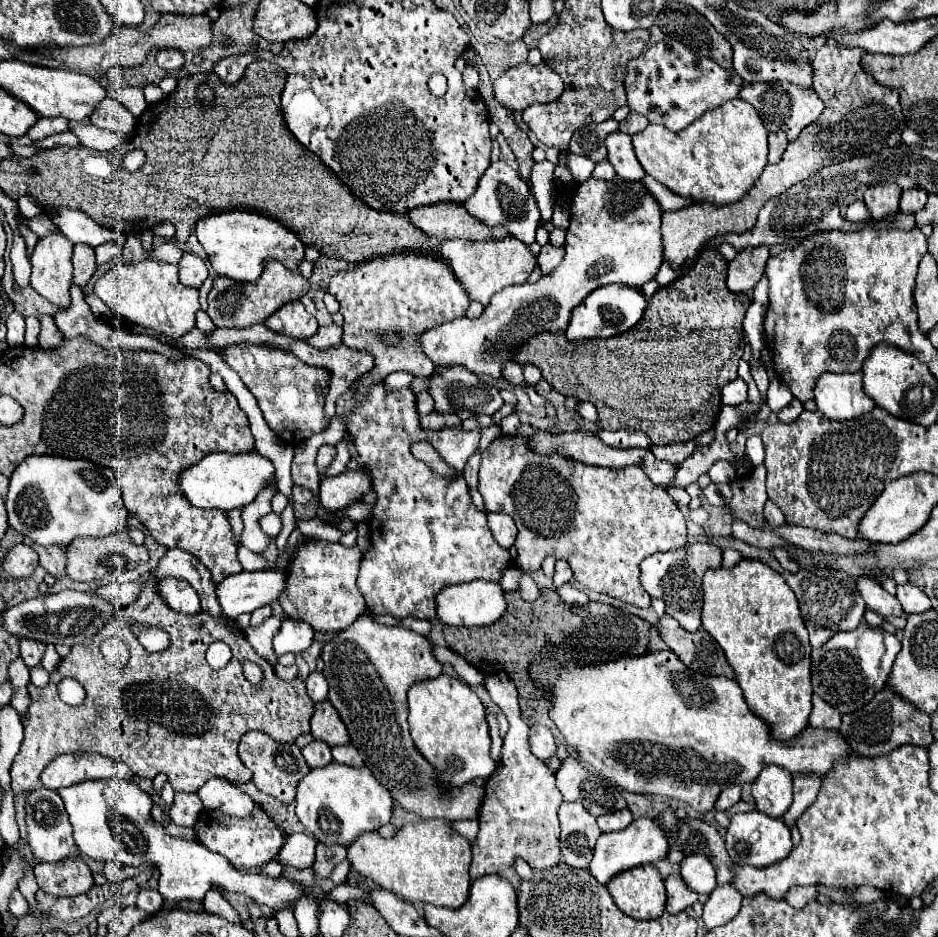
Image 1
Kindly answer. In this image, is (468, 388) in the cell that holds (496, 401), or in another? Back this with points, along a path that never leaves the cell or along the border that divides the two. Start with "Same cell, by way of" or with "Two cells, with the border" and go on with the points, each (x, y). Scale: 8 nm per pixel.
Same cell, by way of (490, 407)

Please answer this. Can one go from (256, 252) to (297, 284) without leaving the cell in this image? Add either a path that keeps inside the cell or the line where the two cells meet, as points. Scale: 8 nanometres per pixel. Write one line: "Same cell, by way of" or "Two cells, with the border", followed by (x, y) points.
Two cells, with the border (219, 277), (225, 276), (226, 278), (232, 278), (232, 280), (255, 282), (260, 279), (266, 264), (272, 260), (282, 262), (290, 270), (299, 271)

